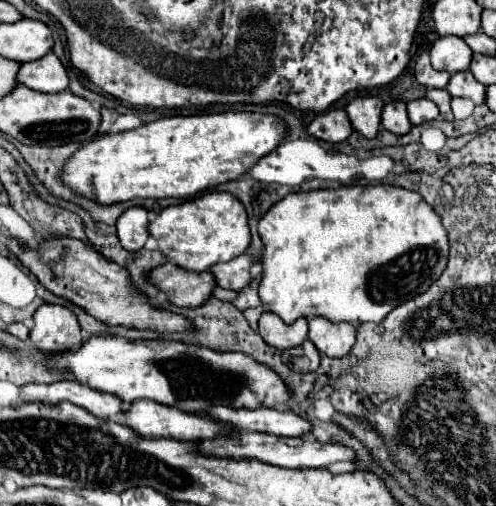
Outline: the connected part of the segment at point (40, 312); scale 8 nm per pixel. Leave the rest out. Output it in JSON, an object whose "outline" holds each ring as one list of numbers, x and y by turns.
{"outline":[[43,303,33,315,35,327,29,339,39,351,69,351,81,345,81,325,77,315,63,305]]}

